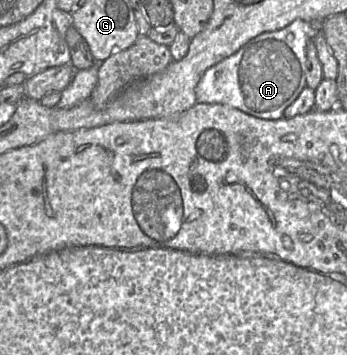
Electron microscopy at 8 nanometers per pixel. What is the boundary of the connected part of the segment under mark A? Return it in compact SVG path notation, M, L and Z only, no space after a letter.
M297 19L280 30L265 32L254 37L236 53L204 72L195 87L196 102L227 105L261 119L278 120L283 118L285 109L296 100L306 87L307 44L321 32L322 24L321 27L317 27Z

